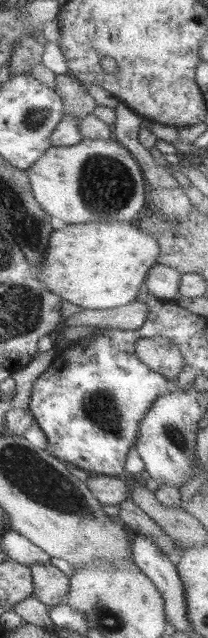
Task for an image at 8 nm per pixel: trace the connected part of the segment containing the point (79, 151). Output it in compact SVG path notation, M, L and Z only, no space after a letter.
M83 138L70 147L49 147L26 173L35 199L52 217L51 226L61 230L75 224L137 221L145 205L146 179L141 170L118 141Z

